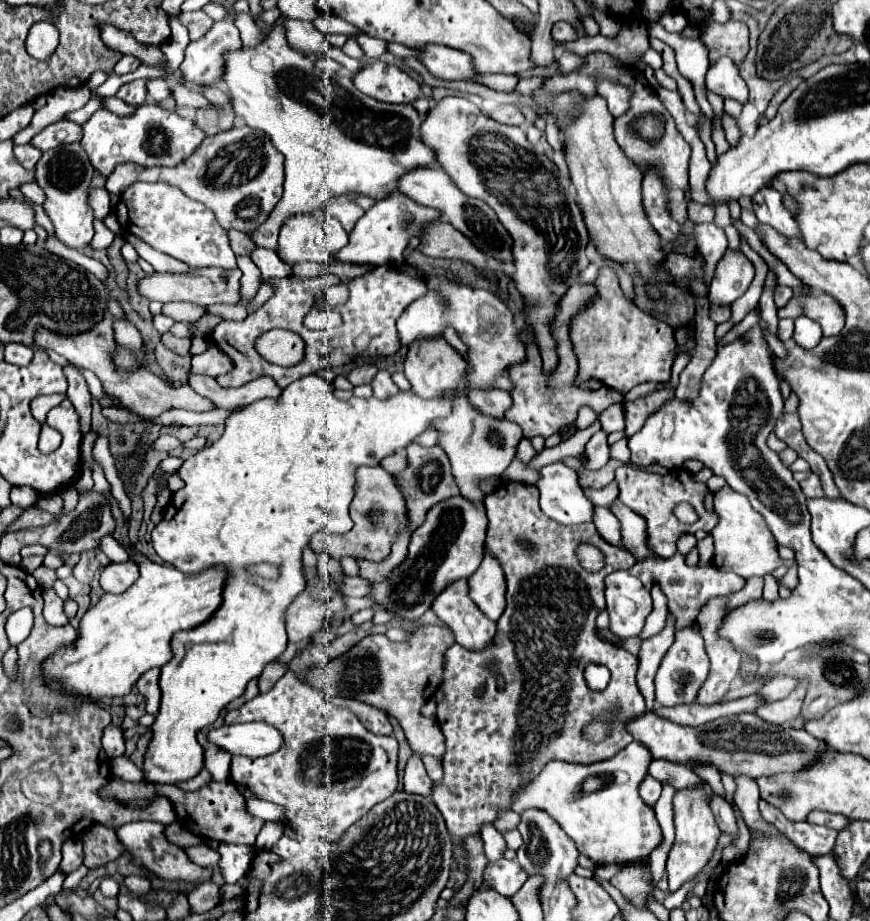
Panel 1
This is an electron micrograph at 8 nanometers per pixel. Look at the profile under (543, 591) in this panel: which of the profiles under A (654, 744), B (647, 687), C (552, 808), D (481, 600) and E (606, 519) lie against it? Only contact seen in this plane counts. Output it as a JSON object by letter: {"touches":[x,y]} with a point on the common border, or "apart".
{"A":{"touches":[633,721]},"B":{"touches":[638,686]},"C":{"touches":[567,762]},"D":{"touches":[505,582]},"E":{"touches":[604,538]}}

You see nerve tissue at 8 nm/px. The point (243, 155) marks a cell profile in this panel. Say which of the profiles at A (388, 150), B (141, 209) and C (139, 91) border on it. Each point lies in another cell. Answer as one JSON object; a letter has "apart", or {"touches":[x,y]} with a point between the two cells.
{"A":{"touches":[283,166]},"B":{"touches":[183,194]},"C":"apart"}

